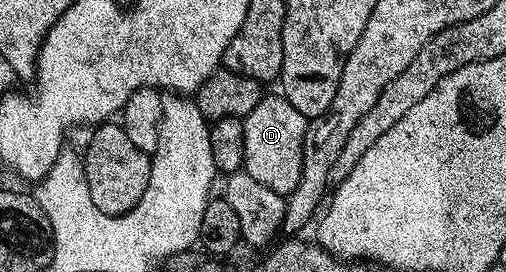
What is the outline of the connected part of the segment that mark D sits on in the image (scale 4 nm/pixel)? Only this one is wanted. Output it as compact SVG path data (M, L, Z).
M266 94L259 101L259 105L255 105L255 109L251 109L251 113L245 116L243 122L245 125L245 165L243 170L251 177L255 177L255 181L267 185L267 189L275 189L275 193L287 197L293 192L295 185L299 185L299 177L303 173L303 145L307 126L305 115L299 113L299 109L295 109L295 105L291 105L280 94Z

